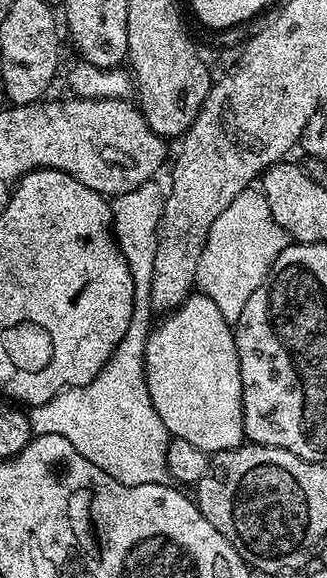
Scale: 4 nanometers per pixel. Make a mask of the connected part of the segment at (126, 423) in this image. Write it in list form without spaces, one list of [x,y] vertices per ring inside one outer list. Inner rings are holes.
[[[139,304],[139,311],[133,309],[131,318],[135,323],[129,321],[129,329],[125,329],[125,337],[121,337],[117,349],[111,354],[96,379],[89,381],[83,387],[68,387],[57,397],[30,408],[29,411],[31,429],[35,435],[65,437],[65,441],[69,441],[69,445],[73,445],[73,449],[77,449],[81,457],[93,461],[93,465],[109,473],[109,477],[130,487],[146,483],[167,483],[169,479],[167,473],[169,436],[157,409],[153,409],[151,404],[147,377],[143,369],[147,337],[153,325],[150,314],[142,304]]]

